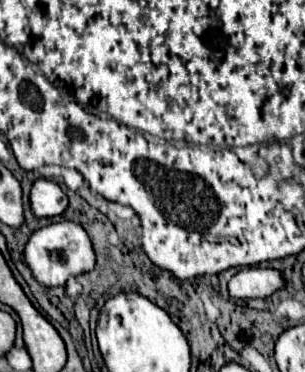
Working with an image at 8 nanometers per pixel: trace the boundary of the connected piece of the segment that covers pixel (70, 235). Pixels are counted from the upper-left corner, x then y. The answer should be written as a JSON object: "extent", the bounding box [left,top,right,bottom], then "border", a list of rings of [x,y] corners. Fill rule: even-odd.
{"extent":[25,222,95,286],"border":[[[55,222],[45,228],[39,228],[31,234],[29,242],[25,244],[25,260],[43,286],[65,286],[65,282],[73,276],[91,272],[95,266],[95,250],[91,238],[83,230],[81,224],[75,222]]]}

